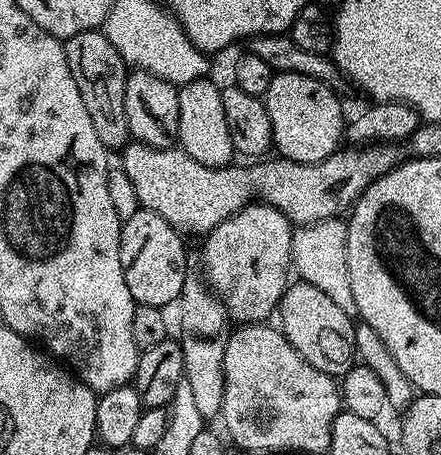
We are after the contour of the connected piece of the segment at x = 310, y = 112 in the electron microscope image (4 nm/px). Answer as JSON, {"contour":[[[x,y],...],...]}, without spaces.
{"contour":[[[274,73],[271,88],[267,88],[263,101],[267,108],[267,116],[271,116],[273,144],[280,157],[289,158],[292,162],[318,162],[339,149],[343,142],[347,117],[345,118],[344,112],[341,111],[341,102],[337,99],[337,94],[333,89],[330,83],[320,82],[311,76]]]}

